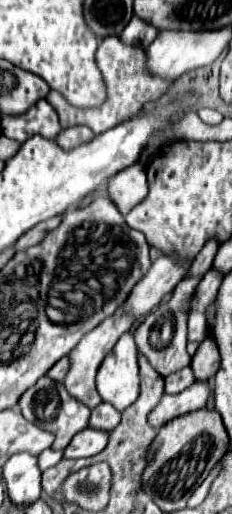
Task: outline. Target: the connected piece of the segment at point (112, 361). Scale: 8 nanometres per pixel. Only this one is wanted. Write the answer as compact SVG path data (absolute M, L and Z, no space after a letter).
M123 333L97 371L97 391L103 401L123 411L139 395L139 367L133 333Z

